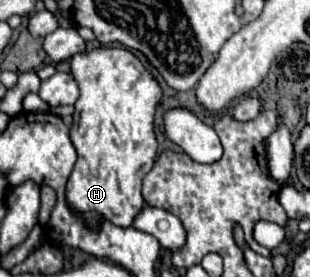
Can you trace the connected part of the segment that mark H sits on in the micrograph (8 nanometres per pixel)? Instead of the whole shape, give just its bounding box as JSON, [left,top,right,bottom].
[66,48,162,230]

